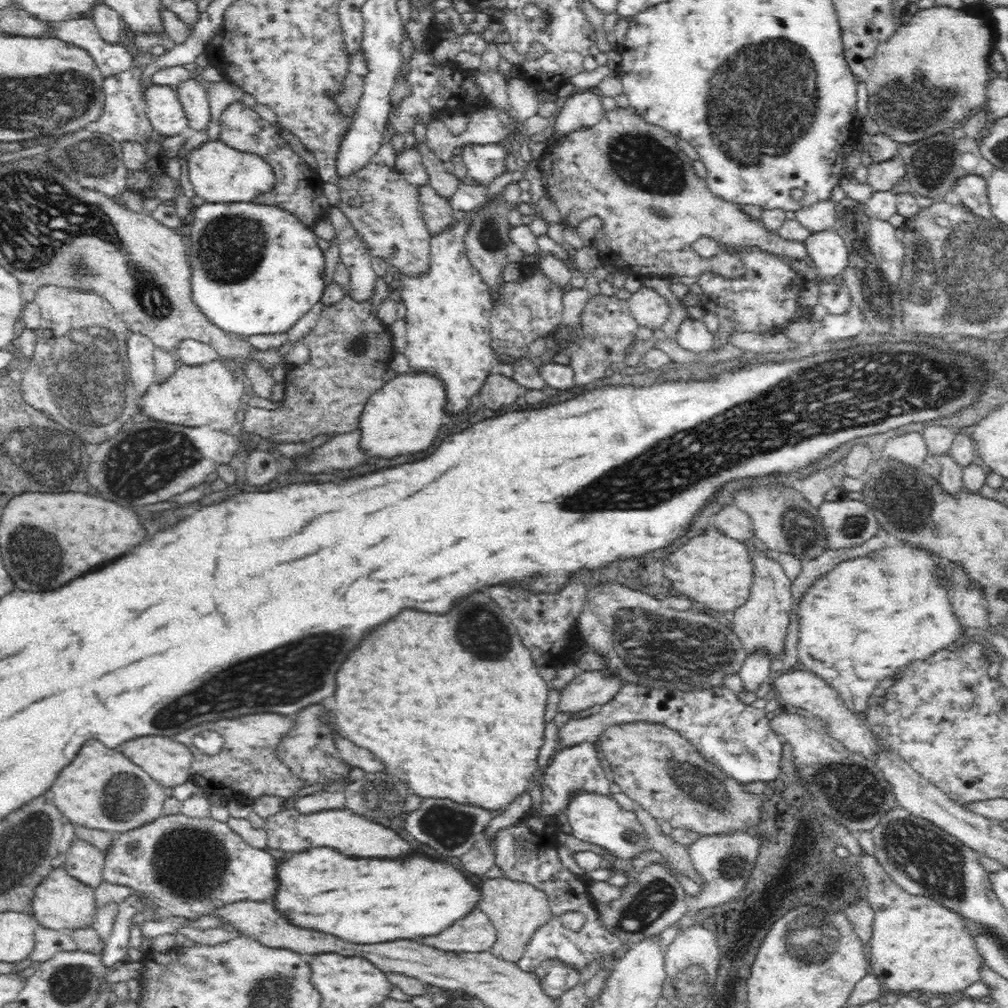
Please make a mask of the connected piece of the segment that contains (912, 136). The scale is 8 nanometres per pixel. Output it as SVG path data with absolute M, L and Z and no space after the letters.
M950 6L920 9L908 16L895 36L883 41L876 49L870 76L864 81L869 95L868 115L879 125L880 132L900 145L951 131L962 125L974 108L987 102L988 84L995 76L988 58L995 50L995 40L993 30L970 12L974 11Z

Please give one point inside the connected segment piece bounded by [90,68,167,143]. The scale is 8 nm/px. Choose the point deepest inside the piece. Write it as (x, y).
(124, 118)

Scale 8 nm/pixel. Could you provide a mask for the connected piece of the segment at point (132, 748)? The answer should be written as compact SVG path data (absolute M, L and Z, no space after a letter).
M144 736L116 748L144 768L161 787L174 788L191 781L193 753L180 742L160 736Z

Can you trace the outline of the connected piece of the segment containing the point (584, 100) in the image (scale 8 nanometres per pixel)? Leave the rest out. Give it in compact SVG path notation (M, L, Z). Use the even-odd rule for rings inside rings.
M588 91L576 92L561 100L561 104L562 108L552 120L549 130L555 133L555 138L560 138L578 128L598 124L606 112L602 106L602 97Z

